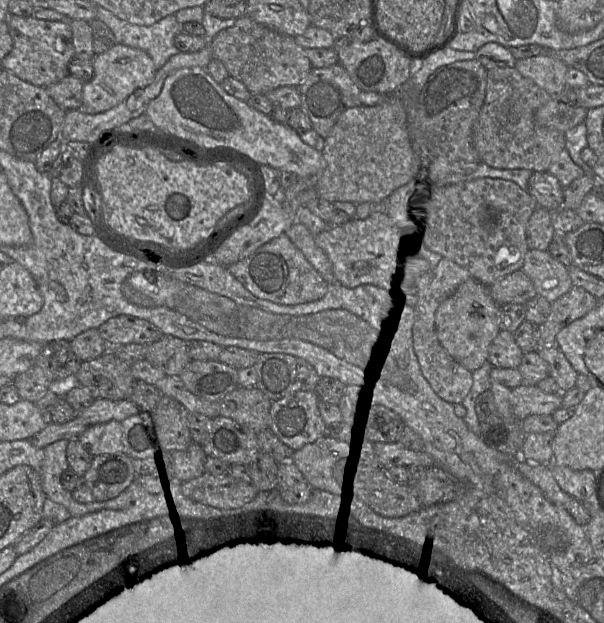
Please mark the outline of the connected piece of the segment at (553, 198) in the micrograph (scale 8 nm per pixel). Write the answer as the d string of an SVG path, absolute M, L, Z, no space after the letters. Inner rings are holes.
M533 172L527 192L535 199L538 207L548 211L563 208L564 188L549 172Z

